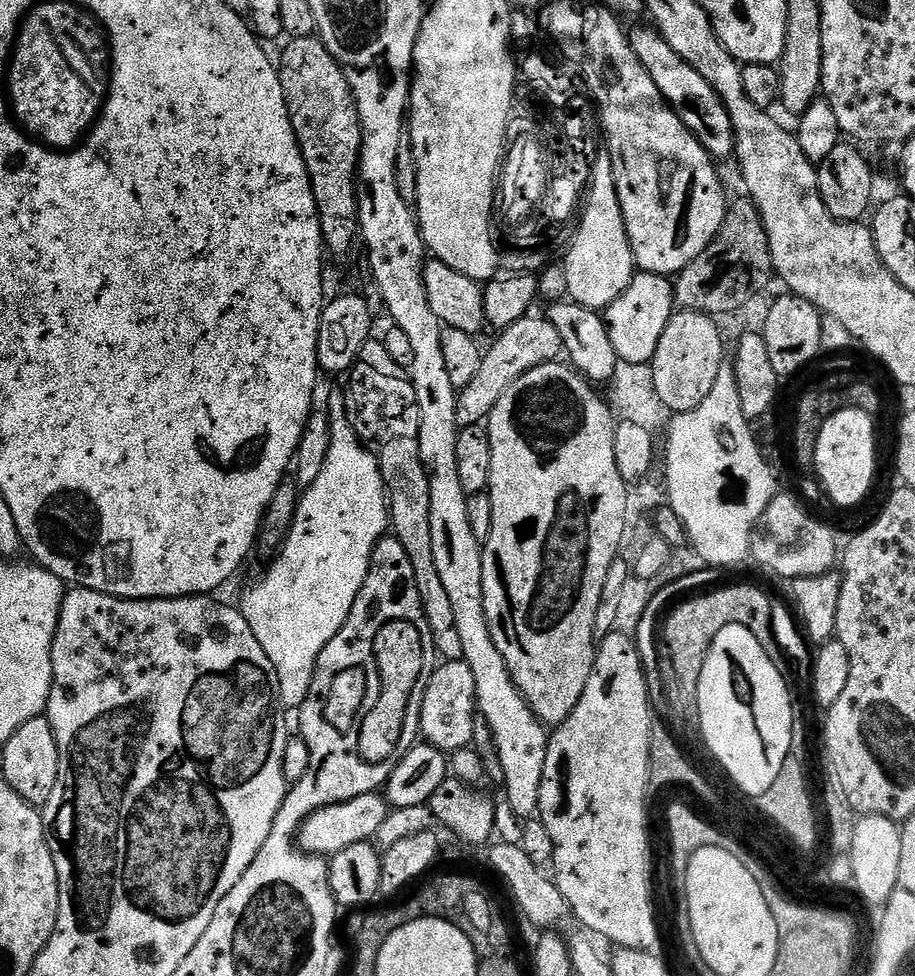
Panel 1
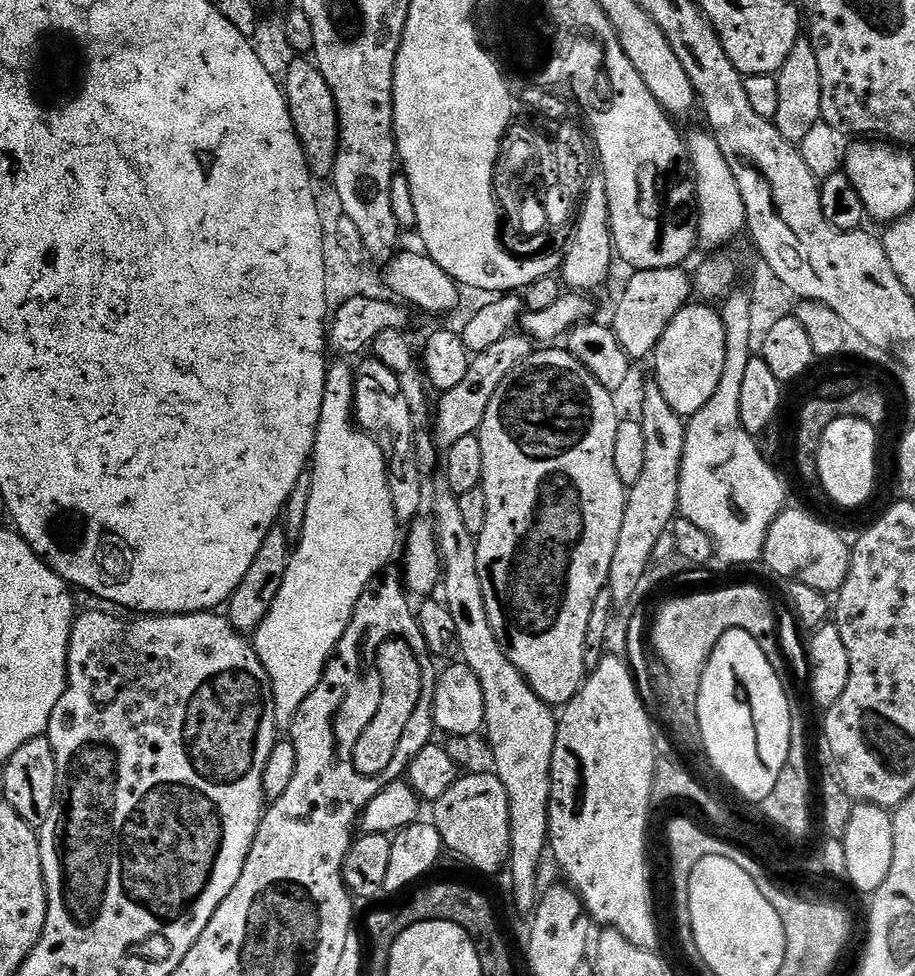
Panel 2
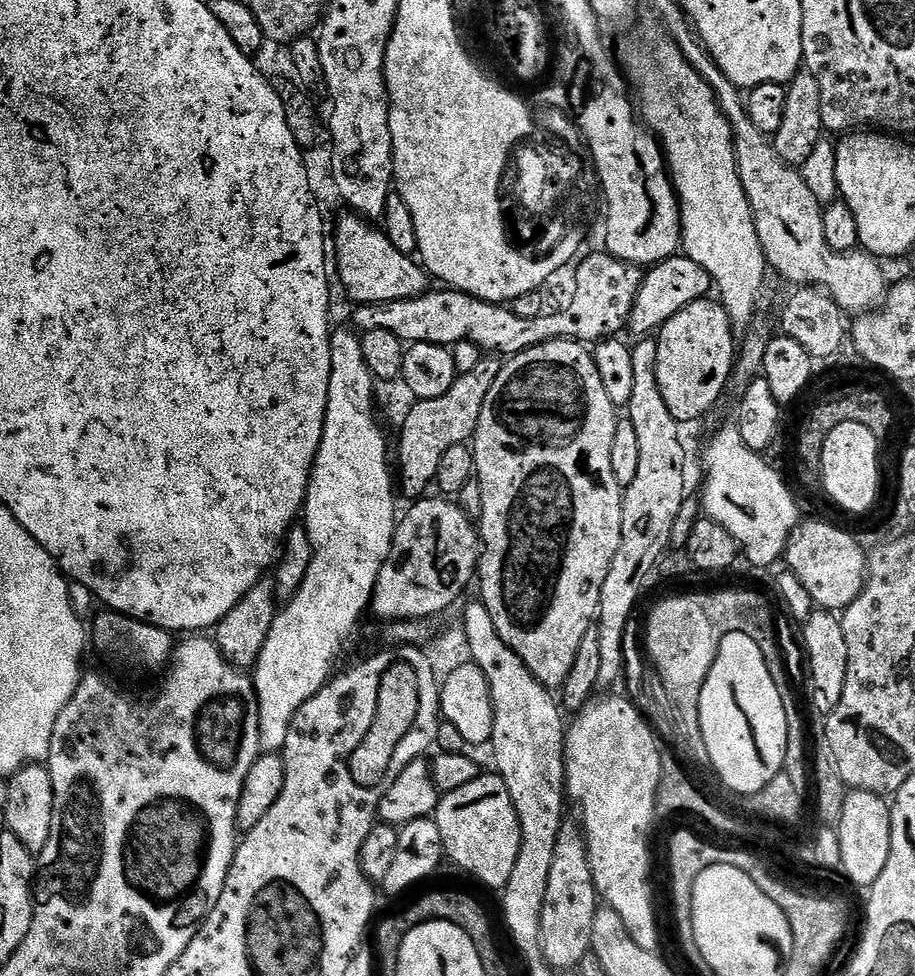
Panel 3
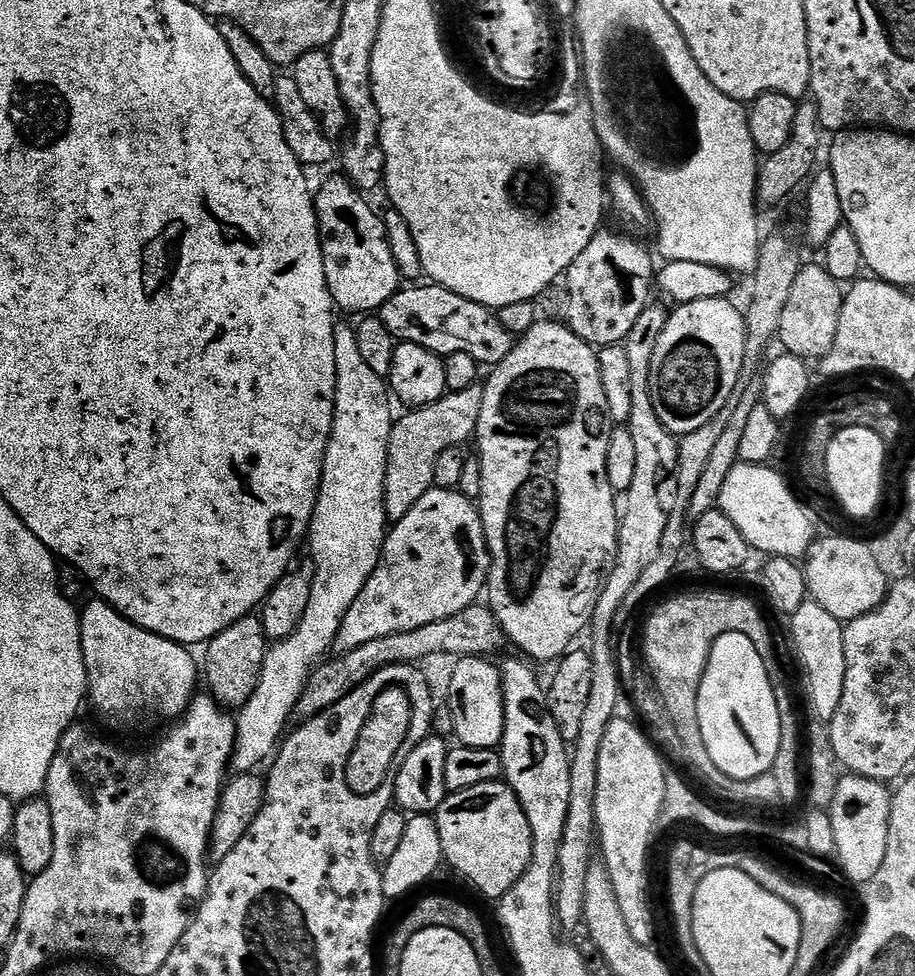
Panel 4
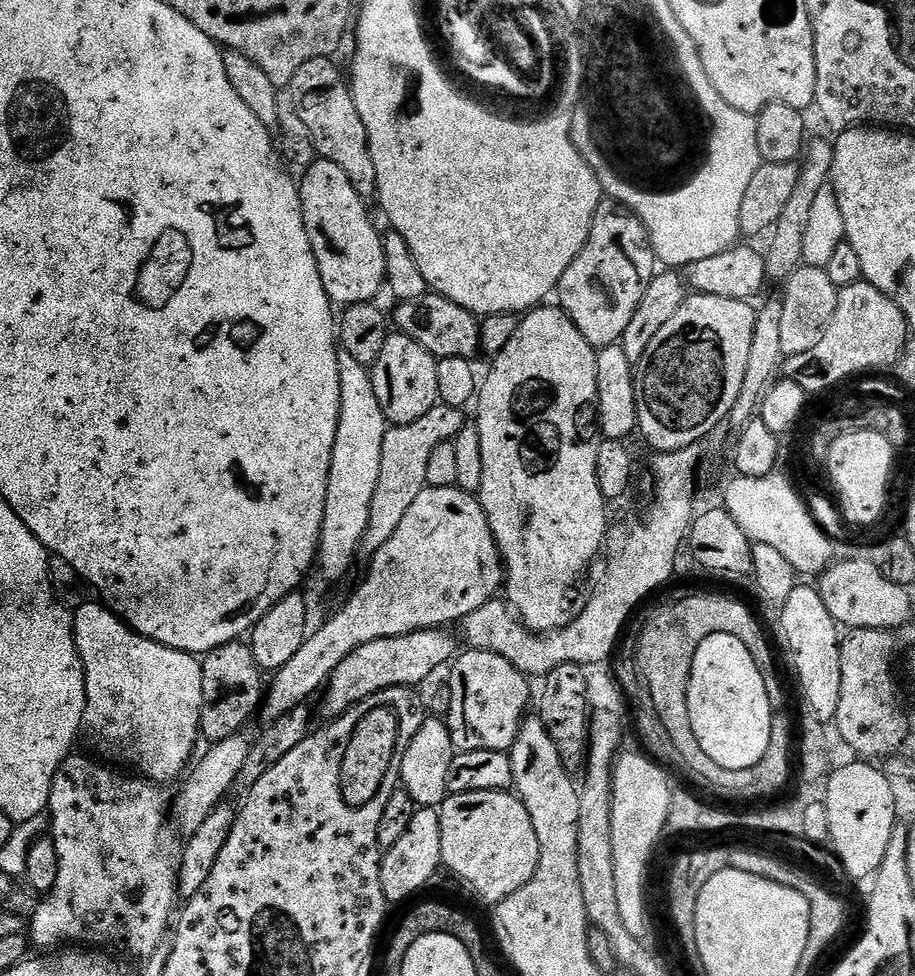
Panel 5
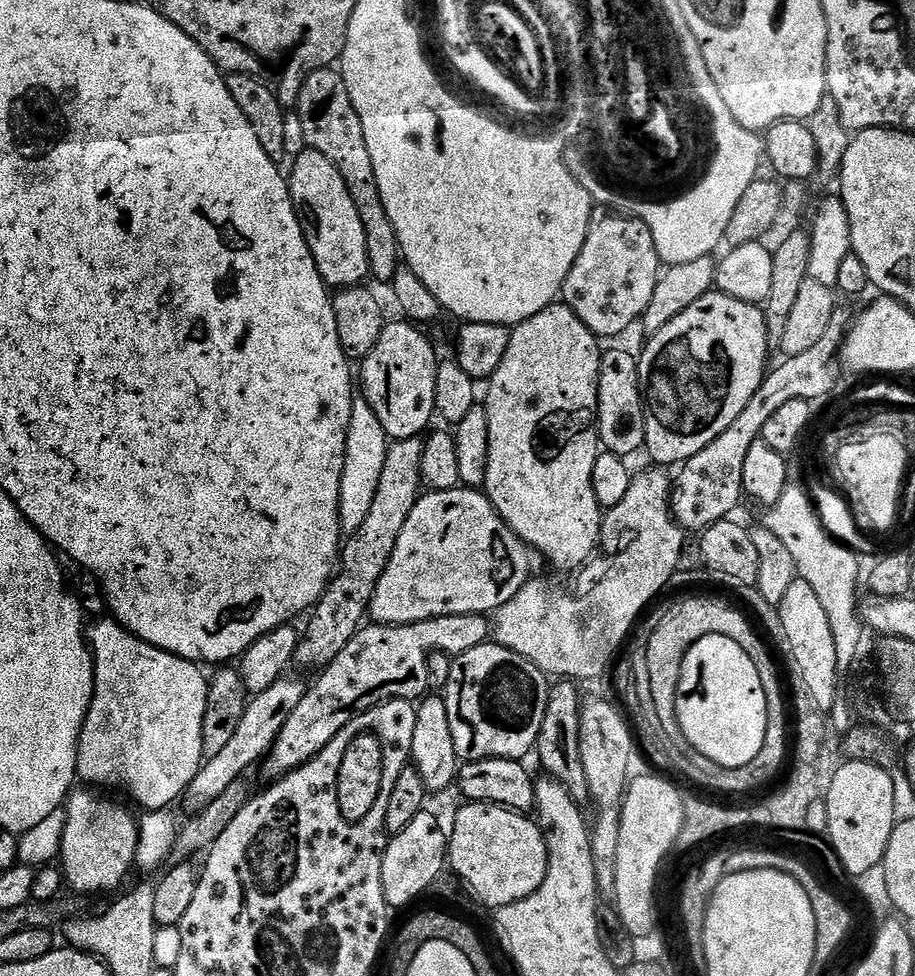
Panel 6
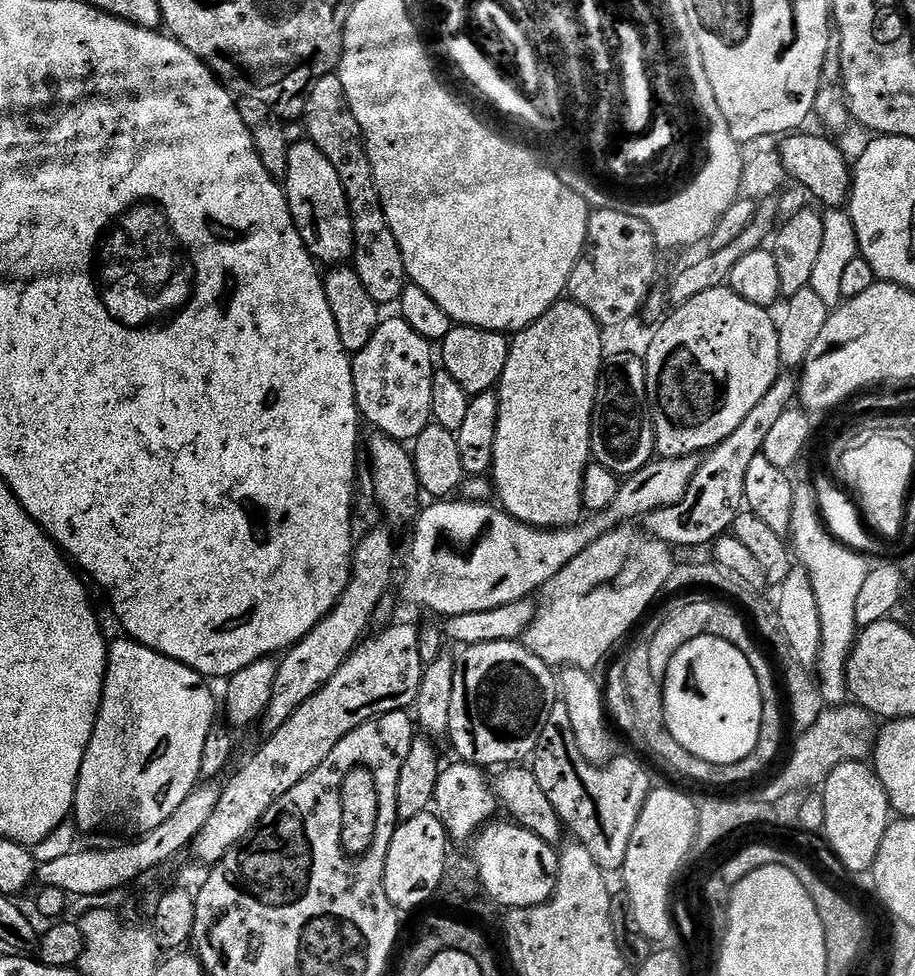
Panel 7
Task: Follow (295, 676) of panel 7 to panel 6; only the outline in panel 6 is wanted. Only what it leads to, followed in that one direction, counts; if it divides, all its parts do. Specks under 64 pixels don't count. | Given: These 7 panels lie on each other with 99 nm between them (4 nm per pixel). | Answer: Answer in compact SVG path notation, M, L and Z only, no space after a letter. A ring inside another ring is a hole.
M420 438L389 443L386 466L382 466L382 478L378 482L378 494L374 494L374 503L370 505L370 514L366 514L366 522L343 541L338 571L328 583L324 597L307 617L308 629L303 629L296 647L294 664L297 669L323 670L342 654L342 650L346 650L346 642L365 627L378 578L382 578L382 570L386 570L386 562L390 562L390 554L394 554L394 546L398 546L398 534L402 534L410 510L414 510L422 495L420 467L423 449L424 440Z

